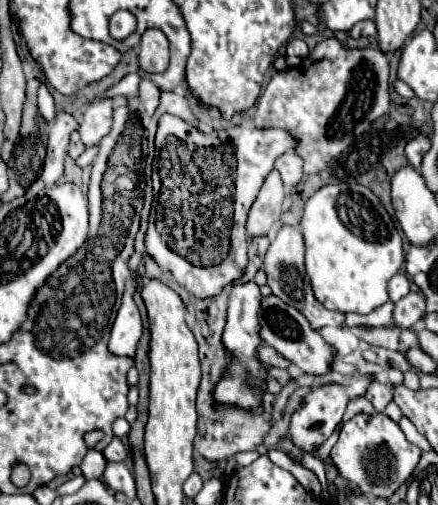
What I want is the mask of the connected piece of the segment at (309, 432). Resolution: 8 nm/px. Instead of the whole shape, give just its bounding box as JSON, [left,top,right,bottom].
[288,376,376,452]

